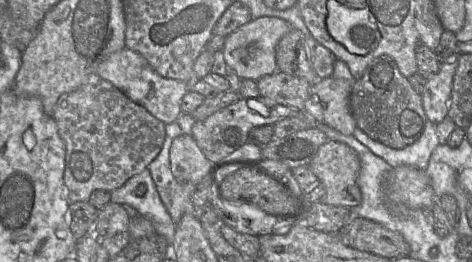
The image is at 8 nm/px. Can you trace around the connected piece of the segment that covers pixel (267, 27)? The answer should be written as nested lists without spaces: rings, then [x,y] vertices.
[[[262,16],[240,26],[225,39],[223,53],[226,65],[241,79],[259,80],[278,71],[276,45],[291,29],[292,25],[277,17]]]

